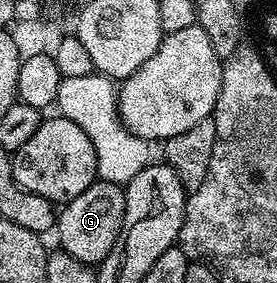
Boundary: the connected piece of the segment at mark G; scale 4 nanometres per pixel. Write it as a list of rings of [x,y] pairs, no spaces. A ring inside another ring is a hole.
[[[98,179],[93,185],[86,187],[86,191],[82,191],[82,195],[67,202],[59,210],[54,226],[55,232],[60,232],[59,248],[65,253],[74,255],[74,259],[78,259],[82,263],[99,267],[106,259],[106,255],[110,255],[110,251],[122,231],[125,215],[124,186]]]

